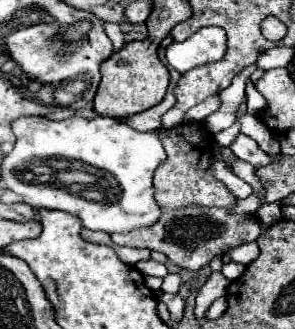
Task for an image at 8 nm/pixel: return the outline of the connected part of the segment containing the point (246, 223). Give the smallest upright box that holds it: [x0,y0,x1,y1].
[111,206,263,272]

